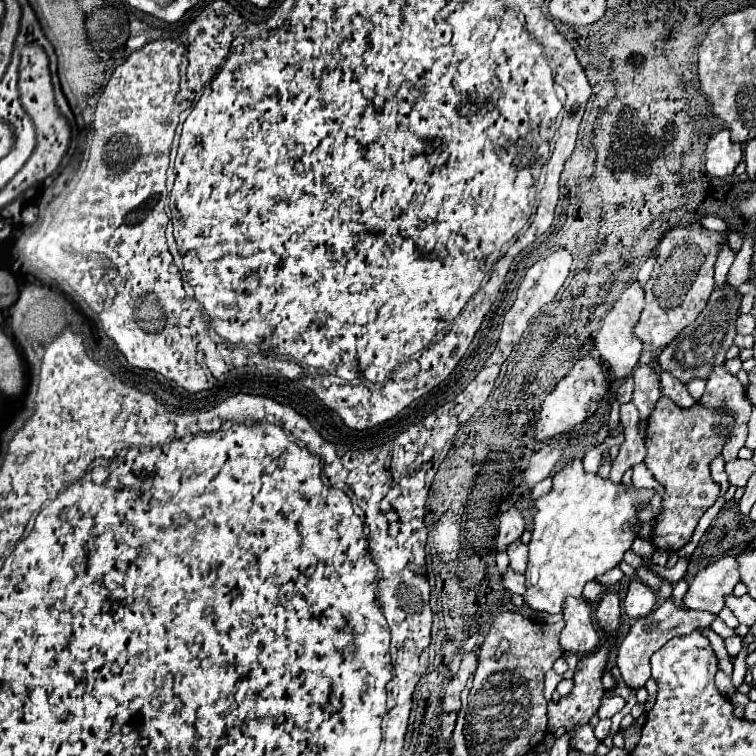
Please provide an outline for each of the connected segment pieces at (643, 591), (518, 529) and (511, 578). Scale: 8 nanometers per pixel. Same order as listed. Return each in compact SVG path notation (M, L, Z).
M634 579L626 591L624 609L628 617L640 619L640 617L646 617L654 609L656 601L658 601L658 595L646 583L642 583L640 579Z
M516 507L508 509L502 519L500 519L500 527L498 527L498 539L496 539L496 553L506 551L506 547L516 541L520 535L524 533L524 519L520 515L520 511Z
M508 569L506 577L504 577L504 587L512 593L522 595L522 593L526 593L526 579L524 579L524 575L518 575L512 569Z

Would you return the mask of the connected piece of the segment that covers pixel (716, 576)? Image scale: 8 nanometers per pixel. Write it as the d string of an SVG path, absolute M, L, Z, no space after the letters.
M734 557L718 559L716 563L710 563L706 569L696 573L684 595L684 605L688 609L712 611L718 615L724 607L726 595L732 593L738 581L740 577L734 565Z

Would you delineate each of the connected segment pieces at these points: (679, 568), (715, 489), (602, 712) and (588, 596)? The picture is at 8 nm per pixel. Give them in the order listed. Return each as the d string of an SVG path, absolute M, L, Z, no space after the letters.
M643 557L646 565L648 565L654 572L660 573L660 575L664 575L666 579L670 579L672 583L678 583L678 581L680 581L680 579L685 576L689 563L687 559L689 558L680 558L680 561L678 561L678 563L676 563L672 569L668 569L668 567L655 566L651 559Z
M661 396L657 401L652 415L648 417L648 455L644 463L666 490L662 498L662 512L656 517L652 533L652 541L658 549L678 551L680 547L690 543L698 519L718 499L720 485L710 475L710 463L722 453L722 447L730 437L732 425L734 413L728 413L722 407L710 409L702 403L694 403L686 409L678 407L666 396Z
M612 695L612 697L602 697L602 705L598 709L598 715L600 719L606 719L606 717L612 717L614 713L622 711L622 707L626 705L626 701L620 697L620 695Z
M590 581L590 583L586 583L582 597L584 597L586 601L590 601L590 603L596 603L596 601L602 597L604 591L606 591L606 585L602 585L602 583L598 583L598 581Z

